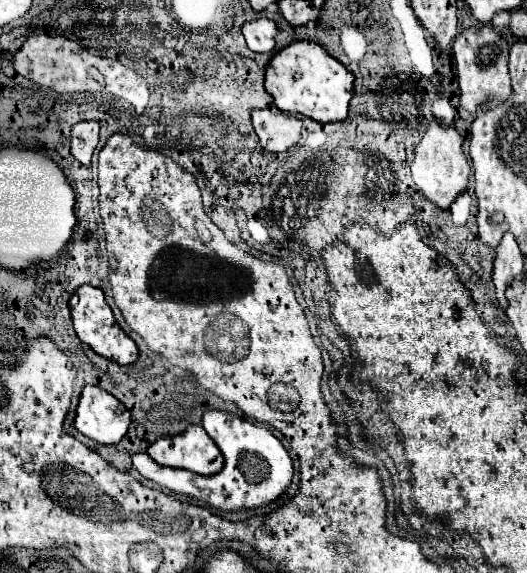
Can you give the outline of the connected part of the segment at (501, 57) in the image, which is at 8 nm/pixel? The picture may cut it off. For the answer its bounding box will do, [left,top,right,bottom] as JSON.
[453,25,511,113]

